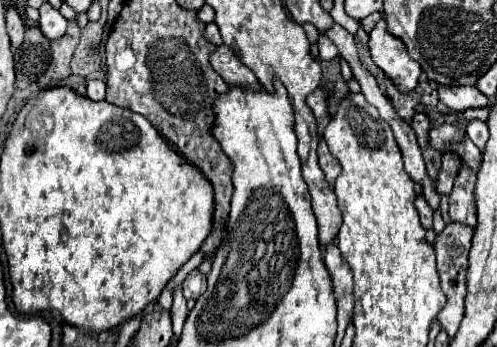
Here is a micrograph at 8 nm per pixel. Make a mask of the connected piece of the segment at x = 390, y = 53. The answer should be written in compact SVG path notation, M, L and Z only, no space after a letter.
M379 19L371 31L369 51L373 61L393 79L401 91L411 91L417 87L421 65L409 57L405 43L387 31L385 19Z

